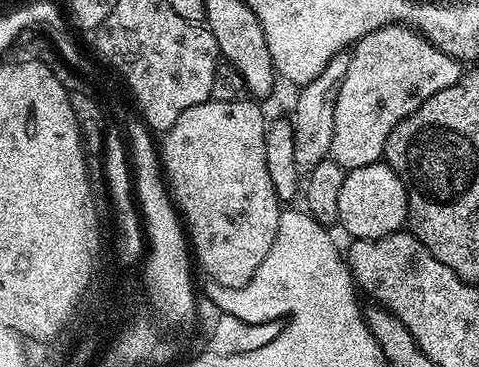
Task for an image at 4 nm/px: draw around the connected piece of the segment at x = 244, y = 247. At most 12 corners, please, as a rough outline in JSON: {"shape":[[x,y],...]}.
{"shape":[[258,101],[185,108],[161,165],[194,261],[261,268],[281,203]]}

